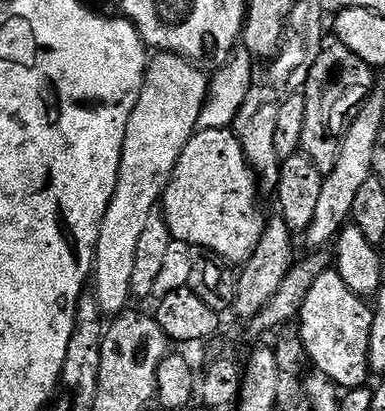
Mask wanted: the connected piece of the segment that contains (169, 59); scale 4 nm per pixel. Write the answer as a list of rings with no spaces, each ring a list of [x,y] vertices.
[[[160,52],[150,58],[137,107],[133,107],[133,115],[129,115],[117,187],[105,211],[95,248],[93,296],[99,304],[100,314],[122,314],[128,308],[127,301],[132,300],[137,243],[148,236],[149,215],[157,212],[163,192],[177,167],[177,159],[181,159],[181,151],[185,151],[189,139],[199,129],[201,111],[207,106],[209,77],[203,73],[206,72],[200,66],[176,53]]]

